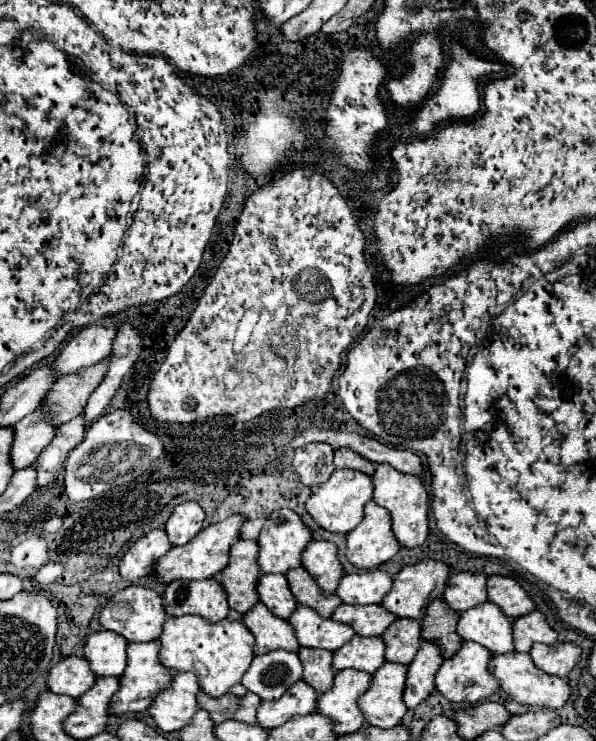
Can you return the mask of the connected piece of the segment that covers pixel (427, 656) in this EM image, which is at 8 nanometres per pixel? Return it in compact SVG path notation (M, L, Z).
M422 642L414 662L408 666L408 678L404 690L404 702L408 708L416 708L436 690L434 676L440 670L442 662L444 658L440 654L440 648L434 642Z

